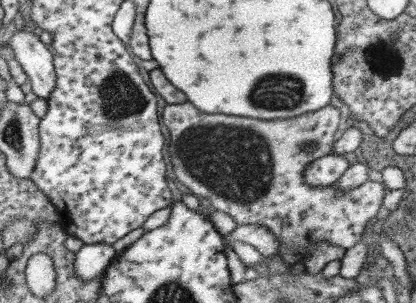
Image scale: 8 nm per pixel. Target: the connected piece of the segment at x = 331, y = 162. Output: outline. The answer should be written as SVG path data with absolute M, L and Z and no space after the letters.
M331 153L308 165L306 182L311 184L311 187L331 187L351 166L347 157Z

